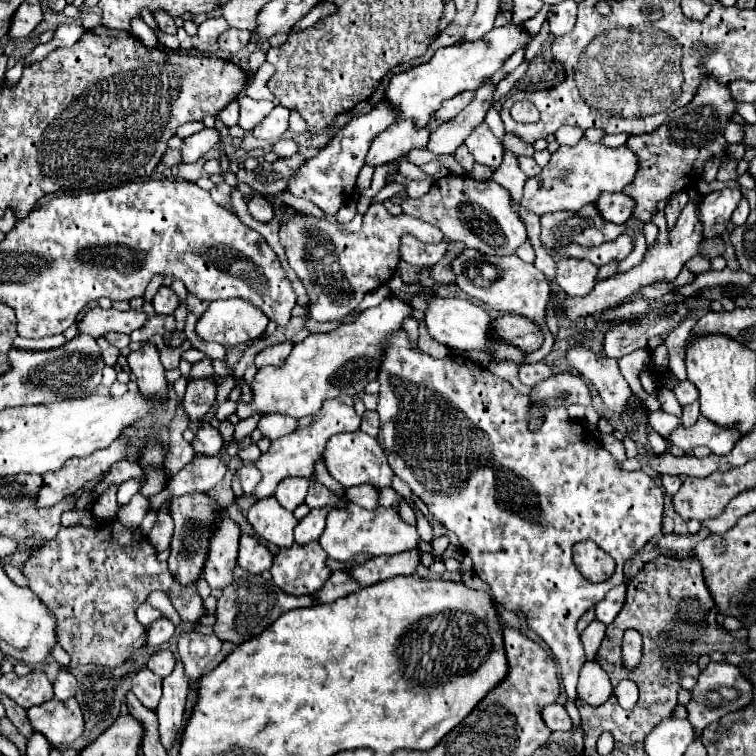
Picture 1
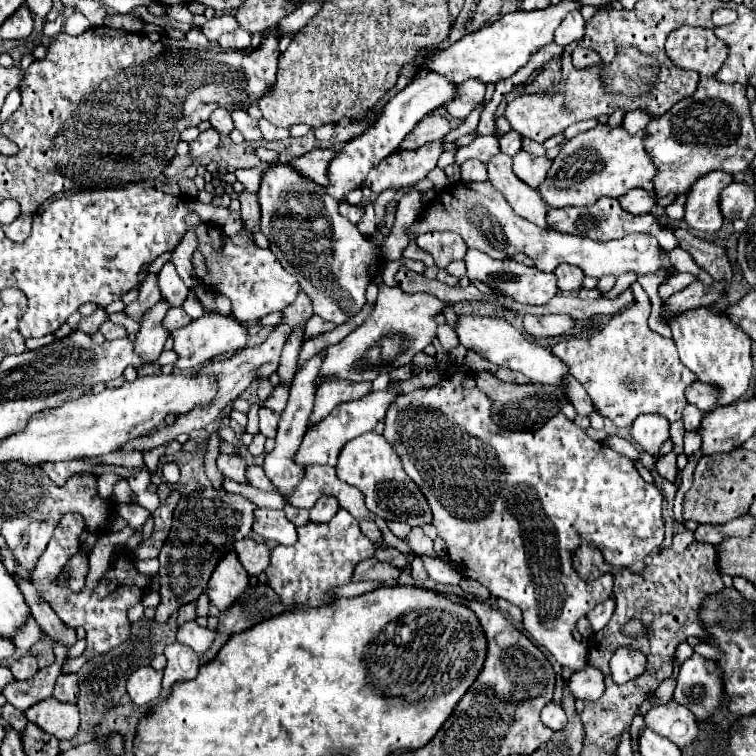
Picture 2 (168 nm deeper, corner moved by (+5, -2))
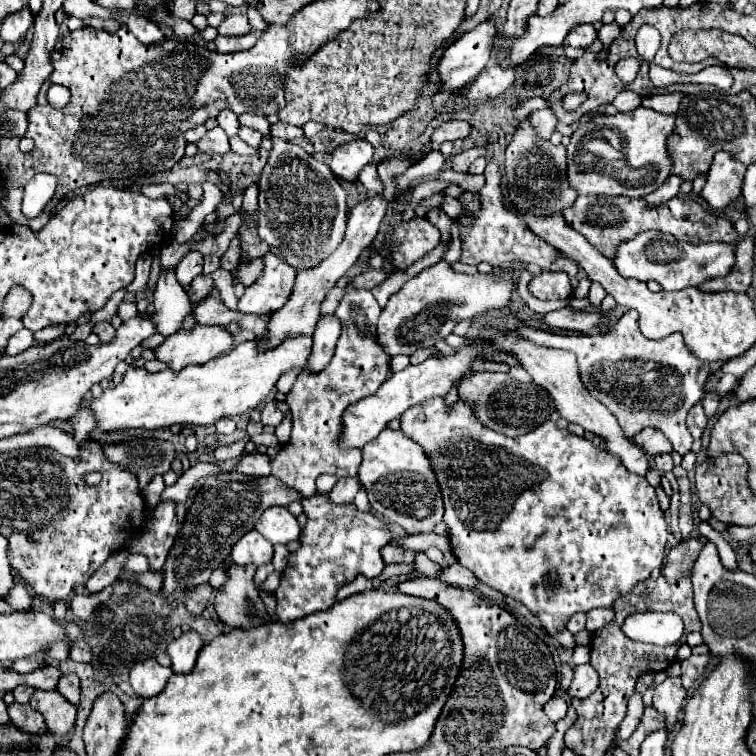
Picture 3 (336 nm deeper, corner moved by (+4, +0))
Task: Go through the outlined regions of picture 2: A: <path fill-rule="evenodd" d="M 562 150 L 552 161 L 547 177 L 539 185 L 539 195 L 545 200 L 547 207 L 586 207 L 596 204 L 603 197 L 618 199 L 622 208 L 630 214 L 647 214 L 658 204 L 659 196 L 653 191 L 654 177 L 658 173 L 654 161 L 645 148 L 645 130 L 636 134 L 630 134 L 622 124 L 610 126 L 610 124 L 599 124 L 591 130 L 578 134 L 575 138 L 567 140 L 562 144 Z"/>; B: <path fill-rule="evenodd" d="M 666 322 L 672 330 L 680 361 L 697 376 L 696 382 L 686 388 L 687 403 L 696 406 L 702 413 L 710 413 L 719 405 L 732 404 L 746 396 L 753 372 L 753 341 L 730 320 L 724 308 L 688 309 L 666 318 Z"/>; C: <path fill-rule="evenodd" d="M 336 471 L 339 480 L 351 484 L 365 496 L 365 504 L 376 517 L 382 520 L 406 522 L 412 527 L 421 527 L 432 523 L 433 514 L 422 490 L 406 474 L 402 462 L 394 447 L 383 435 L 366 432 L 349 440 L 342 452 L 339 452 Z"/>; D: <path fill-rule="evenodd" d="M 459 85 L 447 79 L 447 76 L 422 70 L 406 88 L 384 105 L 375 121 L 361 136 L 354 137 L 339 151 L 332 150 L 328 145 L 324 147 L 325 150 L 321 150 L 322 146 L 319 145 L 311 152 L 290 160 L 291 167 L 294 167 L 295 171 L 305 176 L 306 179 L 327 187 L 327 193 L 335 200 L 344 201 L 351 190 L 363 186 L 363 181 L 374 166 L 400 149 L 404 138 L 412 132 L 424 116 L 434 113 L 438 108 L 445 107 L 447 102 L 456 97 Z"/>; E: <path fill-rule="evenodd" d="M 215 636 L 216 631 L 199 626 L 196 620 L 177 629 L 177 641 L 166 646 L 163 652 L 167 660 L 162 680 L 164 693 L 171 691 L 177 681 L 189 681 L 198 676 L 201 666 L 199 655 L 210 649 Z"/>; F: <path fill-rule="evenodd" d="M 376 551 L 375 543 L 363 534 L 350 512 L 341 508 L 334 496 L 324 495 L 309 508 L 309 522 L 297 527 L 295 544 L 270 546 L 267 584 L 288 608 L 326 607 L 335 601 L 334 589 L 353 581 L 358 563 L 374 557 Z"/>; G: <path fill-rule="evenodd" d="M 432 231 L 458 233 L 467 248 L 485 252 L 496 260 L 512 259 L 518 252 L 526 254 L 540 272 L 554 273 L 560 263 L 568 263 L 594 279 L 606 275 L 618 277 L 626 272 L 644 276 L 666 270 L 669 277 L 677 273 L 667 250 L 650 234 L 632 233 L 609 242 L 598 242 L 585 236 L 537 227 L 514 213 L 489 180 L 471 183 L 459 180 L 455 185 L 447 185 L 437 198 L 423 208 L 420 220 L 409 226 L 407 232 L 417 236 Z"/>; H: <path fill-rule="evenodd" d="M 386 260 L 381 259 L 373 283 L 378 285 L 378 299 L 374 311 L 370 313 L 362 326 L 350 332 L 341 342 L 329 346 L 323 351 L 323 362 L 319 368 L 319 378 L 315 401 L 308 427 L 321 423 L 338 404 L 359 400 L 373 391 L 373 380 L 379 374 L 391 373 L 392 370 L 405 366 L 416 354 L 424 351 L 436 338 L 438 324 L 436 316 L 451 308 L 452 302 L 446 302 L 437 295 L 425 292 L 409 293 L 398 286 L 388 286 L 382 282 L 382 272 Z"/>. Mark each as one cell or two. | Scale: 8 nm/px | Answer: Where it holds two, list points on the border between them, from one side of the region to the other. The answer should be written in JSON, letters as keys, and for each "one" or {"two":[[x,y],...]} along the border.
{"A":{"two":[[651,190],[635,188],[616,198]]},"B":{"two":[[697,380],[709,383],[719,389],[717,397],[719,404]]},"C":"one","D":{"two":[[338,151],[326,168],[327,186]]},"E":{"two":[[177,641],[186,643],[199,654]]},"F":{"two":[[341,509],[325,522],[309,521]]},"G":"one","H":{"two":[[371,381],[350,382],[347,379],[331,377],[317,385]]}}

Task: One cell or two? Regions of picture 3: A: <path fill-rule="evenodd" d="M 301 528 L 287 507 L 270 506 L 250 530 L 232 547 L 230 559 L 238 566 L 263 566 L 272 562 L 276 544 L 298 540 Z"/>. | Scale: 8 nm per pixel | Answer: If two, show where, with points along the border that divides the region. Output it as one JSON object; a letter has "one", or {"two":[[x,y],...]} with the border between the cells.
{"A":{"two":[[254,529],[264,537],[274,544]]}}

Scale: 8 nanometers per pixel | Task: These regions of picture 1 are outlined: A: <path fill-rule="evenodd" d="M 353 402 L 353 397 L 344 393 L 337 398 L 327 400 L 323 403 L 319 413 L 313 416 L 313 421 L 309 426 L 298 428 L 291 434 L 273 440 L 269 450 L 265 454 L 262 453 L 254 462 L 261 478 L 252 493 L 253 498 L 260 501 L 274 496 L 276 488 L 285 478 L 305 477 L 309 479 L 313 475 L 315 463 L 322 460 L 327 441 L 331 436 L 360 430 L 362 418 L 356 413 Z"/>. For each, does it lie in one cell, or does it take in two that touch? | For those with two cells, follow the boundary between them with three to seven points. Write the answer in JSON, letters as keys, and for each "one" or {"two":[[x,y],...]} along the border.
{"A":"one"}

